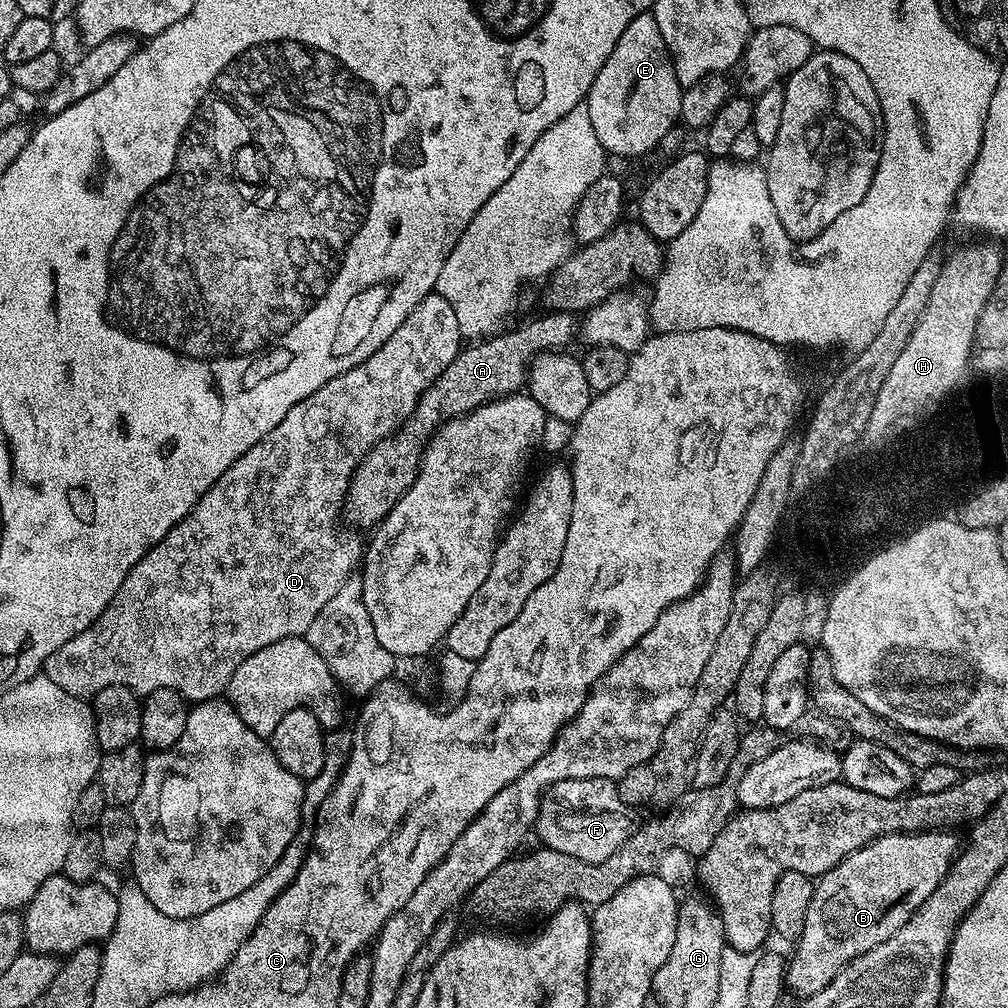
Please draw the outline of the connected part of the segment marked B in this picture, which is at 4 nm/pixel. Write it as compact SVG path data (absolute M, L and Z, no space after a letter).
M933 830L930 832L892 832L889 836L879 836L871 840L866 846L854 850L834 870L815 881L810 910L806 910L806 926L802 930L800 939L795 941L796 953L790 956L786 964L786 988L789 993L797 992L800 998L807 998L818 994L830 982L834 982L836 975L844 969L854 958L866 954L866 950L874 950L874 946L882 946L890 934L902 930L906 922L917 910L938 890L942 878L952 869L952 862L956 859L962 840L956 837L952 830Z

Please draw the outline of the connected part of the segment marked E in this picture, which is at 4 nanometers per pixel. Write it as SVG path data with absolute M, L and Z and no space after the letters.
M651 11L638 14L638 18L622 30L614 54L606 58L606 66L598 70L598 78L594 78L594 86L590 86L586 103L594 134L598 134L598 142L607 155L629 158L656 152L666 134L677 127L682 86L674 74L662 30L658 30Z

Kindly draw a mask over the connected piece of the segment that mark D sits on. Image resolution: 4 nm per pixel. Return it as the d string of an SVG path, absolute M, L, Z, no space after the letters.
M434 290L426 298L422 298L418 306L414 306L406 322L402 322L402 326L398 326L398 330L394 330L394 334L390 334L390 338L382 342L382 346L378 346L378 350L374 350L374 354L370 354L366 362L346 370L346 374L338 374L338 378L330 378L330 382L314 390L310 398L302 398L302 402L295 404L286 414L286 418L282 418L282 422L278 422L278 426L270 430L270 434L266 434L254 446L250 446L250 450L246 450L246 454L242 454L238 462L230 465L226 474L222 474L222 478L218 478L218 482L214 482L214 486L210 486L210 490L202 494L192 512L186 514L186 518L182 518L182 522L178 522L178 526L174 526L174 530L170 530L170 534L162 538L162 542L158 542L129 570L118 594L114 594L114 598L106 606L106 610L102 610L100 617L89 628L82 630L82 634L70 638L66 646L54 650L54 654L46 658L42 669L43 675L48 676L50 682L54 682L54 686L62 686L66 694L81 698L93 698L108 686L124 684L137 694L169 688L181 692L184 699L189 702L214 700L227 693L234 670L255 651L278 639L305 637L322 606L337 594L338 588L361 567L364 559L366 544L363 539L360 541L359 531L347 530L348 532L342 533L341 536L336 536L336 519L338 521L341 519L344 495L348 492L354 470L379 440L397 431L407 420L408 415L416 408L420 395L438 379L442 370L446 370L446 366L450 366L450 362L454 362L461 347L462 337L458 330L458 318L454 315L450 302L446 302L446 298L442 298Z

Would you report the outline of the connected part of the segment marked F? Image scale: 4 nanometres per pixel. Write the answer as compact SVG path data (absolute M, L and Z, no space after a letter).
M606 778L568 779L550 788L540 802L535 835L547 848L582 862L604 862L638 830L631 807L620 799L617 783Z

